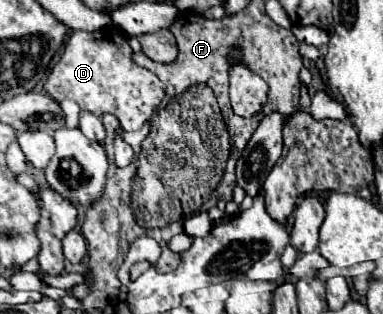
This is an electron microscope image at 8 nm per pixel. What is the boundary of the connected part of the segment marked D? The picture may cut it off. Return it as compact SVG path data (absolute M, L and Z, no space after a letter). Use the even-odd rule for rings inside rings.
M117 25L93 33L71 31L67 35L63 55L53 65L43 87L59 103L63 99L73 99L83 111L97 117L111 113L119 119L121 129L137 131L161 105L165 87L155 73L139 67L131 55L133 51L127 43L127 35Z

